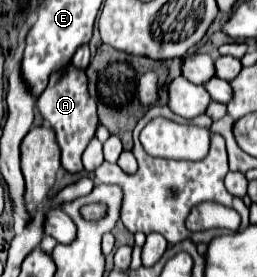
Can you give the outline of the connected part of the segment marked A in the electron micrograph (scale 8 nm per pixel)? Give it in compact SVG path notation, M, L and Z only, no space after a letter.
M73 64L67 66L65 70L53 74L49 78L47 88L43 90L43 94L37 98L37 106L41 116L45 118L45 122L51 124L51 128L57 134L57 142L61 148L61 164L69 174L79 174L83 172L83 164L81 164L81 154L87 148L87 144L91 142L91 138L95 136L97 130L97 104L93 102L93 98L87 92L87 78L83 70L77 70Z

